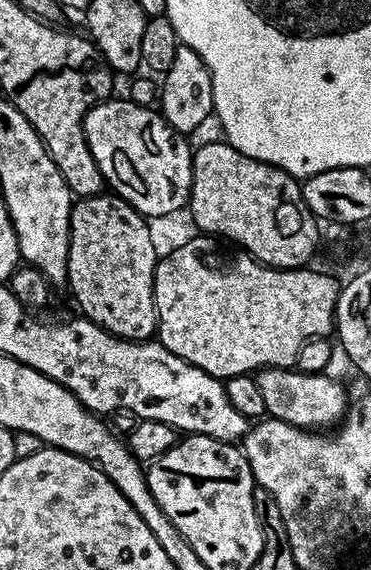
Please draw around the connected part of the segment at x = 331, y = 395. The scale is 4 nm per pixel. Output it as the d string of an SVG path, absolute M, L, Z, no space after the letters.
M261 368L254 373L270 419L312 430L327 430L338 425L349 407L346 390L327 376L329 375L305 373L295 368Z

